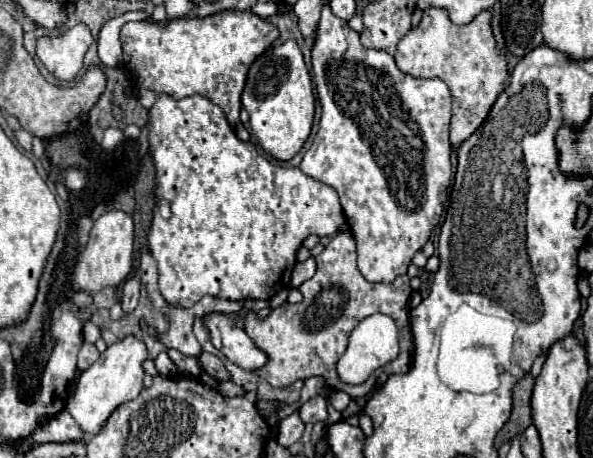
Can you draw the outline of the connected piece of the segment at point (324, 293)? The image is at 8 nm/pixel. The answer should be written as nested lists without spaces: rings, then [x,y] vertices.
[[[337,233],[331,243],[315,257],[315,275],[301,285],[303,301],[297,305],[281,305],[271,311],[269,317],[259,319],[257,313],[247,313],[245,331],[269,355],[269,363],[255,371],[259,377],[267,379],[273,387],[293,385],[297,379],[309,379],[319,375],[327,381],[331,389],[349,393],[353,399],[365,397],[373,391],[377,377],[369,377],[361,385],[347,385],[337,375],[337,361],[347,349],[349,335],[353,327],[373,313],[385,313],[395,319],[403,335],[403,359],[393,361],[395,373],[407,373],[413,355],[413,337],[409,327],[409,277],[399,275],[393,283],[369,283],[357,269],[355,239],[351,233]]]

